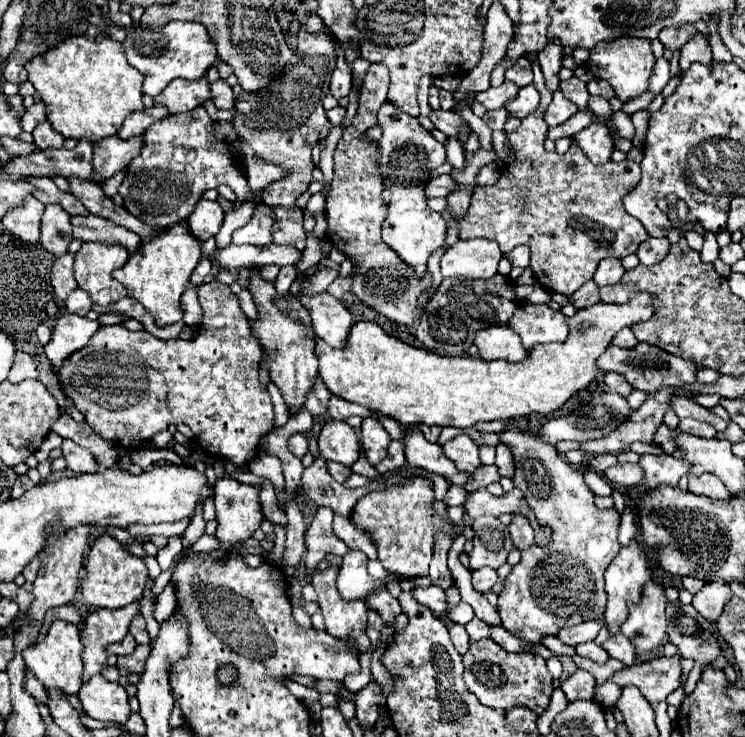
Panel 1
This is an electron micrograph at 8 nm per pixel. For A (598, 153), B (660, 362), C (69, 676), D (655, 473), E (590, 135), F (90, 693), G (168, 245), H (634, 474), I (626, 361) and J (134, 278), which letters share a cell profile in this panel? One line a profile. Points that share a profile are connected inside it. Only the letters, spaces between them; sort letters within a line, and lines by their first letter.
A E
B I
C
D
F
G J
H

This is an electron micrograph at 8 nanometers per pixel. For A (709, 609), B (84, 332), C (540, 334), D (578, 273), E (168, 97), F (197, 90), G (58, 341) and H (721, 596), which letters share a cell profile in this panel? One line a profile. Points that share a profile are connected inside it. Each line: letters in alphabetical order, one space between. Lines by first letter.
A H
B G
C
D
E F

